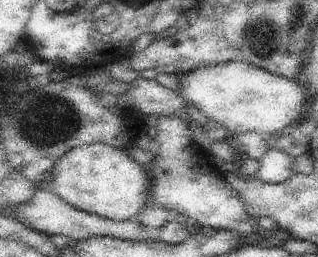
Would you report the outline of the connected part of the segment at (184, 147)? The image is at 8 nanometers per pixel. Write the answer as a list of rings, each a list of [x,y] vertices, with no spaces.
[[[159,115],[157,139],[161,144],[161,149],[155,155],[151,166],[148,167],[151,176],[149,195],[152,195],[164,209],[168,209],[172,213],[186,215],[190,219],[196,219],[197,225],[205,231],[230,229],[230,231],[236,231],[238,235],[244,235],[246,238],[254,232],[261,232],[258,220],[248,215],[242,197],[228,185],[222,171],[215,164],[210,163],[210,155],[207,151],[194,143],[193,133],[188,126],[184,123],[184,119],[180,119],[176,115],[172,117],[170,115]]]

